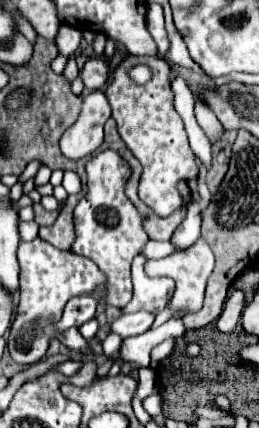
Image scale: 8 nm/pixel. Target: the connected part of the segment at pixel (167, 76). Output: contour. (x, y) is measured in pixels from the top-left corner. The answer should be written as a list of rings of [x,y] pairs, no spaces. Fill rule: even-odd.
[[[128,57],[114,71],[112,83],[106,87],[106,97],[112,107],[112,117],[118,123],[118,131],[126,147],[142,163],[140,199],[160,217],[168,217],[182,205],[178,193],[178,181],[192,181],[198,175],[194,153],[188,145],[184,123],[174,109],[174,93],[170,89],[172,69],[162,57]],[[136,65],[148,65],[152,77],[144,85],[136,85],[130,79],[130,69]]]

